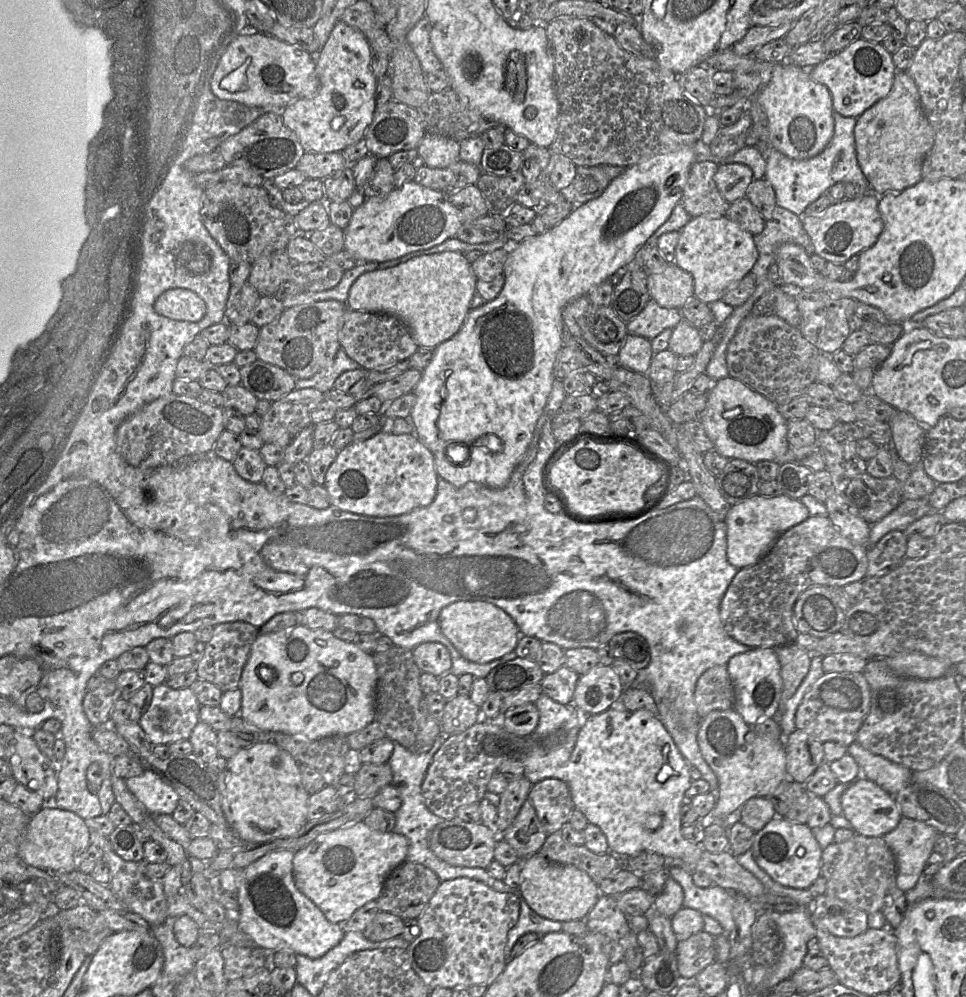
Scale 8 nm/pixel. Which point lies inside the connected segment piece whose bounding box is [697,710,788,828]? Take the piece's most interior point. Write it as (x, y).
(744, 770)

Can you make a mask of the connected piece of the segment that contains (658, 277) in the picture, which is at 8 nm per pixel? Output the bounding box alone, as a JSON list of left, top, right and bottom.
[647,263,694,309]

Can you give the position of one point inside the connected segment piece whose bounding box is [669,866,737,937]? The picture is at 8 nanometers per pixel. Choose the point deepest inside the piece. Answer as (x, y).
(714, 901)

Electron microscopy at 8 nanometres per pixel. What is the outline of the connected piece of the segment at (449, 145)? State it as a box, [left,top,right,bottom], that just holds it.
[417,133,459,168]

